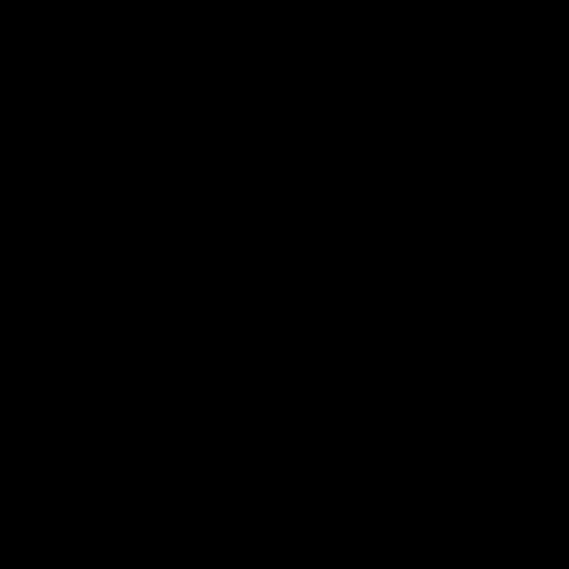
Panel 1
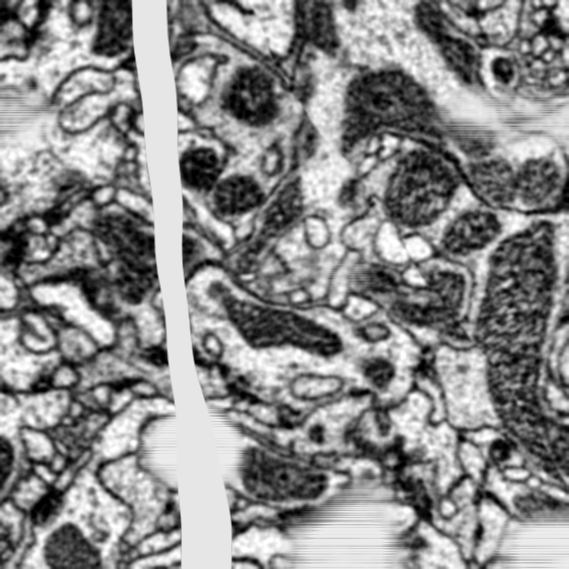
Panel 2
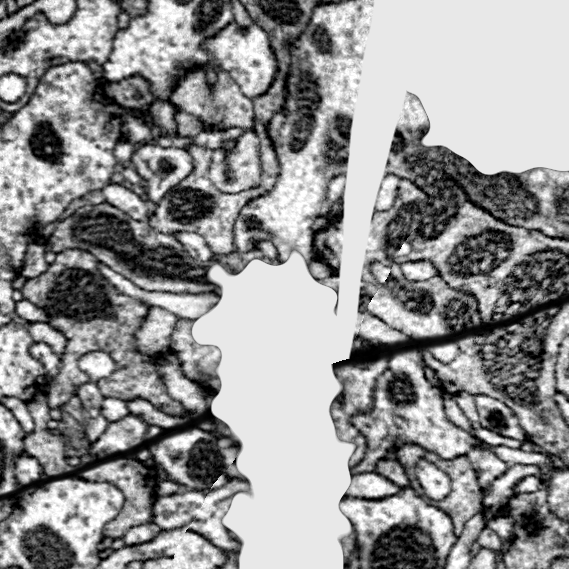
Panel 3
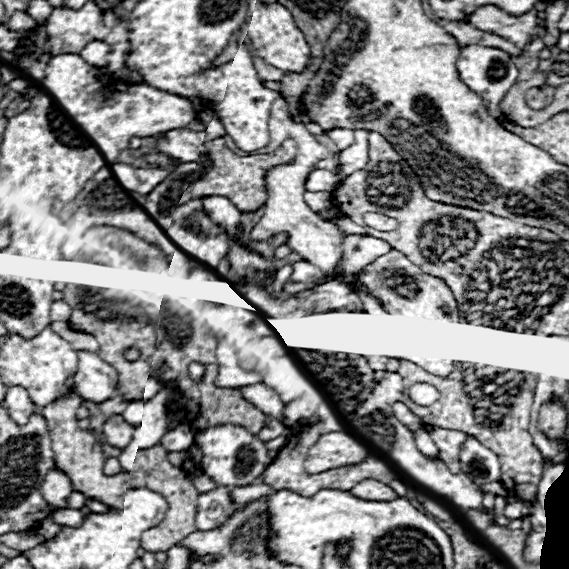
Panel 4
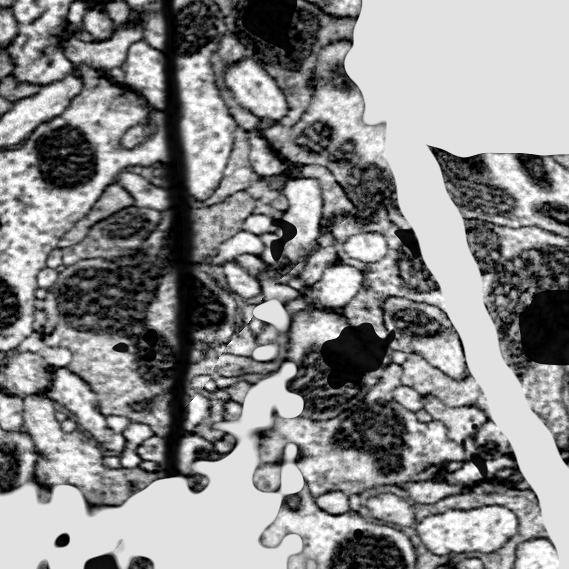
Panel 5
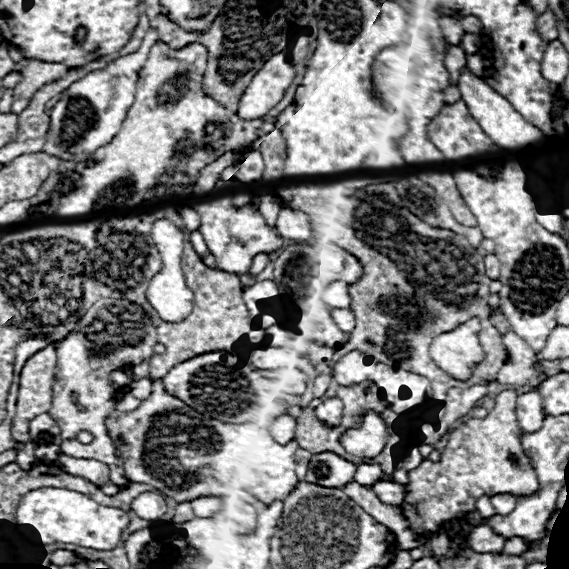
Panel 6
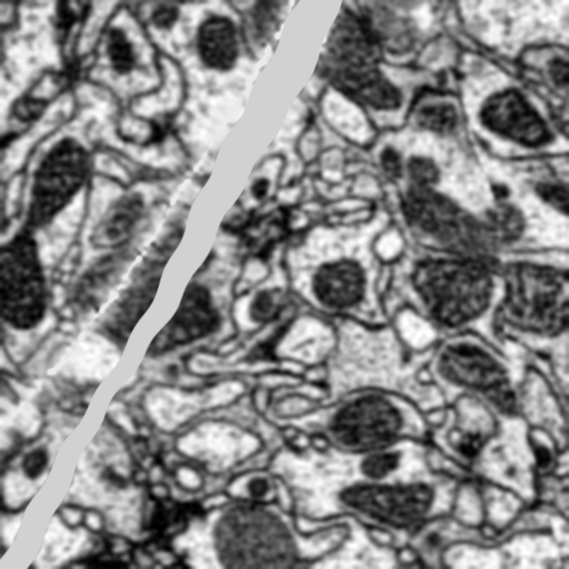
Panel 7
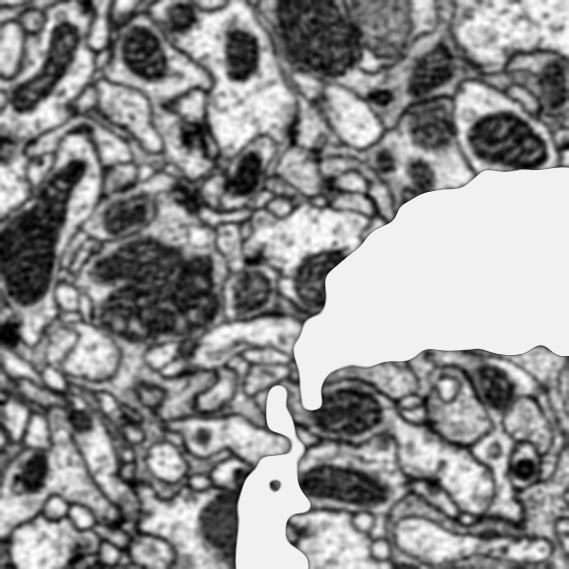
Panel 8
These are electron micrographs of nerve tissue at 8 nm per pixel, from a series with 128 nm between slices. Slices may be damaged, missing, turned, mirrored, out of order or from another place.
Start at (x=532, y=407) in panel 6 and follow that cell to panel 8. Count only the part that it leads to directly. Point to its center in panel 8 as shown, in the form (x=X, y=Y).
(x=37, y=435)

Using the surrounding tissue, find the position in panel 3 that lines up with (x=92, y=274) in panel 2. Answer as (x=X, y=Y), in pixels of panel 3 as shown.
(x=83, y=279)

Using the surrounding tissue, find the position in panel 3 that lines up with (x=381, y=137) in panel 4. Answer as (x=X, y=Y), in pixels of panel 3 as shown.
(x=402, y=184)

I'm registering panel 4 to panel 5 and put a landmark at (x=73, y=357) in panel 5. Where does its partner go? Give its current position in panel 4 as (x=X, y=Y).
(x=95, y=353)

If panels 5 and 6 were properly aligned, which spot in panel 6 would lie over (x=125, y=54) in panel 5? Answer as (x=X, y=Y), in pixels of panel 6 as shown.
(x=433, y=68)

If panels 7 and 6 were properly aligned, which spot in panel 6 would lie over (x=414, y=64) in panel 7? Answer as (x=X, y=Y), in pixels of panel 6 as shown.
(x=183, y=49)

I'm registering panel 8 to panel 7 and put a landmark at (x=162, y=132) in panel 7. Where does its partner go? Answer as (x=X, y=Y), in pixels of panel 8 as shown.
(x=181, y=124)

